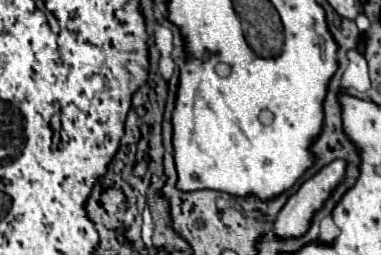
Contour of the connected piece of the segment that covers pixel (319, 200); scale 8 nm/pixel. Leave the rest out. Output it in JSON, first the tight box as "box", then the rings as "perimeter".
{"box":[273,159,347,239],"perimeter":[[[335,159],[333,163],[323,167],[315,177],[305,181],[279,211],[273,223],[273,233],[281,239],[305,235],[311,227],[313,215],[323,207],[333,189],[345,179],[345,169],[347,161]]]}

